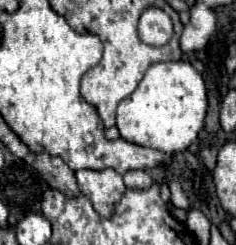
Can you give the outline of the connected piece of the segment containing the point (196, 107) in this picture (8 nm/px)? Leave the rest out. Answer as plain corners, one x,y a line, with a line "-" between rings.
187,61
153,63
137,89
117,107
119,135
135,145
165,153
185,151
195,143
207,113
207,89
203,77

